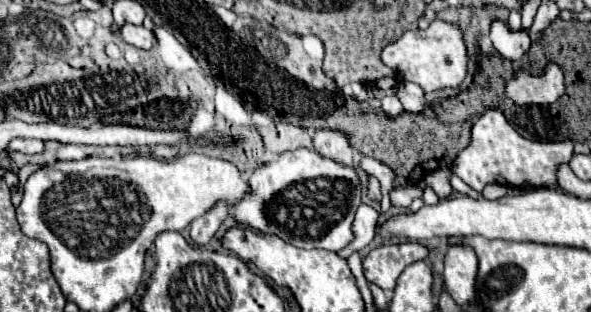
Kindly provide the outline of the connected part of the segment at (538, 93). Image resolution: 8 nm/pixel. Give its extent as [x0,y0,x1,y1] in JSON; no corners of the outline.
[507,63,563,105]

